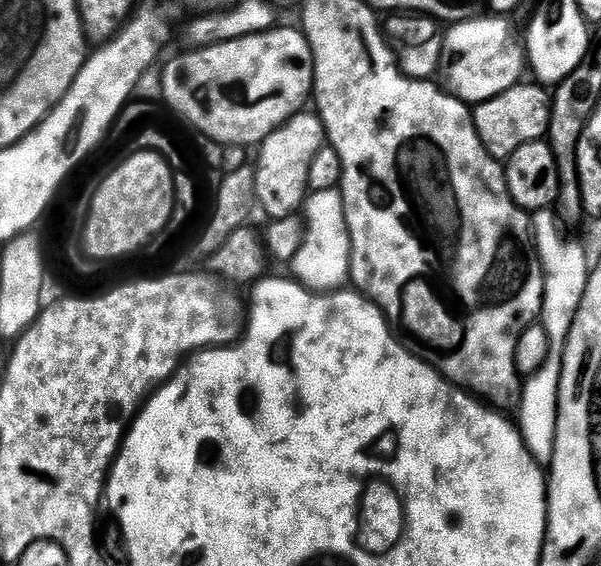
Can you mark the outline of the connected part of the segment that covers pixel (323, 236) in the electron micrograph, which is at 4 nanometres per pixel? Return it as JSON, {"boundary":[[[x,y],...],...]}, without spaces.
{"boundary":[[[335,188],[312,192],[306,200],[306,233],[298,254],[290,262],[295,279],[317,294],[343,289],[352,271],[352,243],[344,217],[344,197]]]}

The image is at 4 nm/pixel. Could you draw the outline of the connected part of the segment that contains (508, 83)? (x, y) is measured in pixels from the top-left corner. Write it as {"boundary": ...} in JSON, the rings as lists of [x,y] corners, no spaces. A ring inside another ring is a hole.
{"boundary":[[[496,14],[487,15],[453,23],[449,27],[452,29],[443,33],[444,48],[440,51],[439,67],[442,76],[444,72],[443,87],[469,106],[481,104],[510,90],[521,83],[523,76],[520,75],[526,72],[525,53],[513,48],[512,32],[504,21],[507,19]]]}

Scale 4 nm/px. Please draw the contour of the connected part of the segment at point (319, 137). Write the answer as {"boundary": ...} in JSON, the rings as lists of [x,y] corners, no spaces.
{"boundary":[[[301,110],[295,116],[284,123],[278,130],[274,130],[265,138],[264,143],[259,145],[260,157],[255,157],[254,171],[256,173],[256,204],[264,207],[264,212],[272,220],[281,220],[287,216],[295,216],[301,211],[310,189],[308,179],[310,178],[310,166],[318,158],[318,152],[326,146],[326,133],[324,123],[319,115],[312,110]]]}

